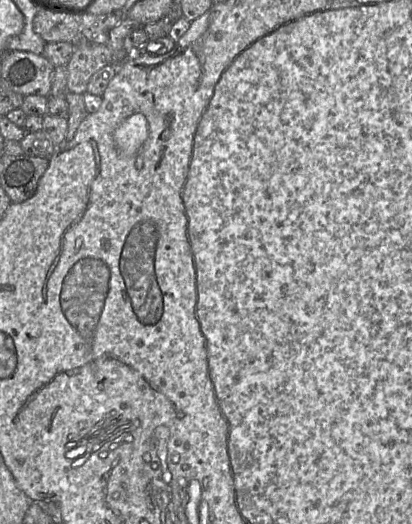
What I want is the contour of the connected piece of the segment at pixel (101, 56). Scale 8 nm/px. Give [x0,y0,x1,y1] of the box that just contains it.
[67,40,112,94]

